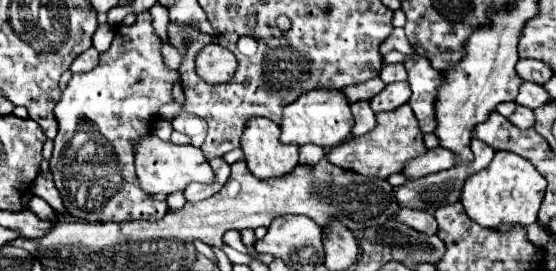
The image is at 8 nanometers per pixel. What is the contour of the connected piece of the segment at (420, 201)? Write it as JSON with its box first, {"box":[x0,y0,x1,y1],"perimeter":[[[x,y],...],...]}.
{"box":[395,139,495,211],"perimeter":[[[473,139],[471,141],[471,149],[473,149],[473,155],[475,155],[475,159],[471,163],[461,163],[461,165],[455,165],[455,167],[451,167],[447,171],[439,171],[439,173],[431,173],[427,177],[419,177],[419,181],[405,181],[403,185],[399,185],[395,189],[395,197],[399,201],[399,207],[435,211],[435,209],[439,209],[443,205],[451,205],[451,203],[459,201],[465,179],[471,173],[479,173],[487,163],[491,163],[491,159],[495,155],[495,151],[489,145],[485,145],[483,141],[479,141],[479,139]]]}

